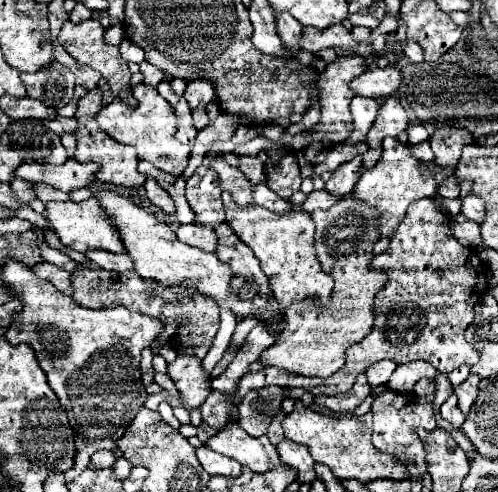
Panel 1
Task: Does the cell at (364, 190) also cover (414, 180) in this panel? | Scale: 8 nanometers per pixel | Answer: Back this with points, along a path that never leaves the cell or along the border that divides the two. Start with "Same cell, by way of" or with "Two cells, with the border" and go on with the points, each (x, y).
Same cell, by way of (404, 185)

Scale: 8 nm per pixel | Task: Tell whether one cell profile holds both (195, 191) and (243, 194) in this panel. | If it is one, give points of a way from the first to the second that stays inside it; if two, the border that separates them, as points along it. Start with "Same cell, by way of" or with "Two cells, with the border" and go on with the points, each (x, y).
Two cells, with the border (219, 153), (211, 160), (211, 166), (212, 170), (214, 170), (214, 172), (216, 172), (216, 174), (218, 175), (219, 185), (223, 191)

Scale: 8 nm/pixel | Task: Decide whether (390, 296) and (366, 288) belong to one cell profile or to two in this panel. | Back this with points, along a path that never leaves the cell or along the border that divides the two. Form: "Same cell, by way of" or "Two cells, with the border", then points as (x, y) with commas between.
Two cells, with the border (344, 365), (348, 348), (353, 347), (354, 344), (359, 344), (375, 328), (375, 297), (388, 283), (388, 273), (371, 265), (375, 255)

